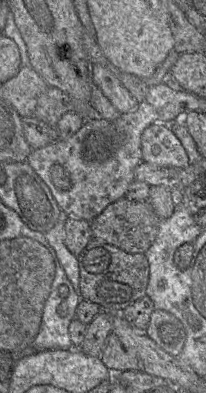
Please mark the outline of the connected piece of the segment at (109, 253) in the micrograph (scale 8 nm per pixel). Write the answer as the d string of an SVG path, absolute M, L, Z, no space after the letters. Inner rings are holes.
M92 237L78 259L82 299L99 304L102 311L122 313L127 306L146 295L150 271L145 253L128 253Z

